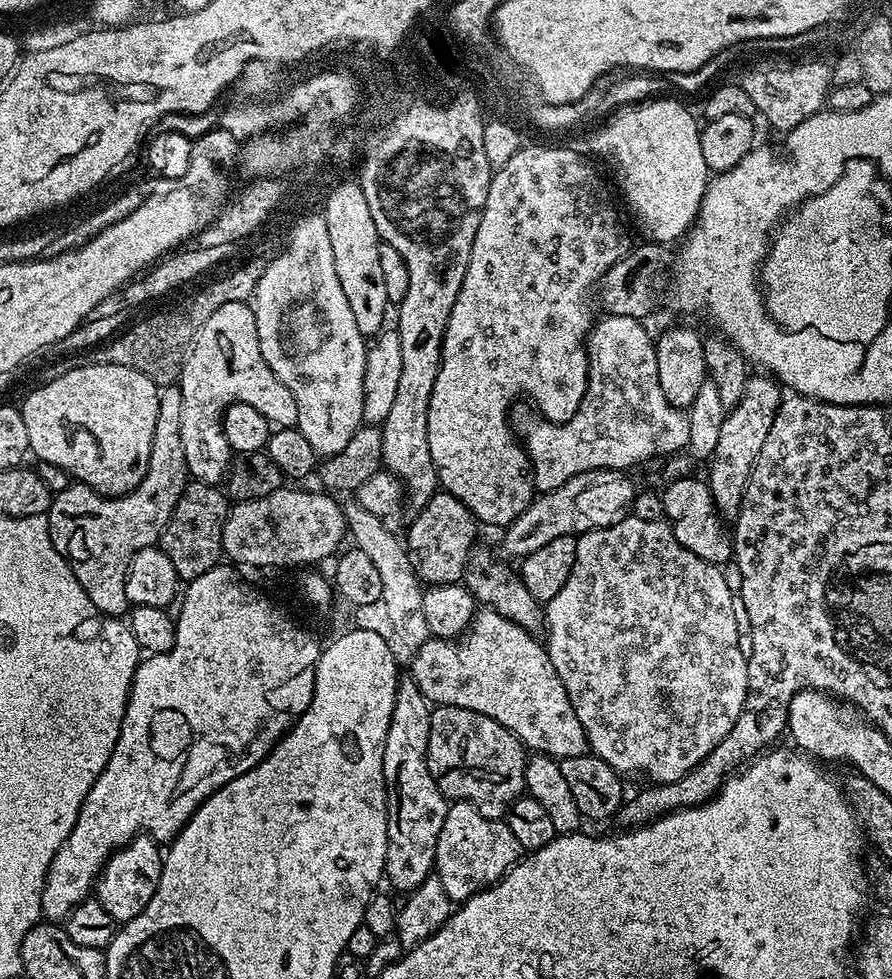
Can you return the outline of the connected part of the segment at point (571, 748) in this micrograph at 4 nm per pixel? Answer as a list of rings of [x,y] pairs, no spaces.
[[[484,606],[472,617],[468,631],[461,636],[451,639],[429,638],[421,648],[415,649],[411,653],[410,675],[418,690],[422,690],[428,699],[429,705],[449,704],[486,714],[486,718],[494,718],[494,722],[506,726],[506,730],[515,734],[525,749],[533,753],[555,756],[559,761],[585,755],[589,751],[586,730],[582,722],[578,722],[578,714],[574,714],[566,686],[562,686],[562,678],[558,678],[554,662],[550,662],[547,647],[541,641],[539,644],[536,638],[510,618]]]

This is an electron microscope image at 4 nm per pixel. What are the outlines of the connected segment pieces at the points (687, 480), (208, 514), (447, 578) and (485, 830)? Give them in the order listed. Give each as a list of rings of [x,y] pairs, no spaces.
[[[689,474],[673,479],[669,483],[672,485],[662,492],[664,516],[672,526],[674,538],[678,538],[678,542],[682,542],[682,546],[686,546],[690,554],[698,554],[698,558],[711,564],[727,565],[727,560],[729,563],[733,554],[732,541],[726,528],[724,532],[725,521],[714,506],[714,498],[707,483],[703,479],[695,480],[694,476]]]
[[[192,480],[182,490],[170,514],[170,522],[166,522],[164,532],[158,541],[159,548],[164,551],[166,558],[170,558],[181,581],[187,582],[198,578],[198,574],[206,574],[206,570],[221,563],[224,550],[222,534],[229,511],[229,497],[217,485]]]
[[[438,490],[430,502],[426,502],[426,506],[422,506],[422,510],[411,518],[413,520],[406,535],[406,547],[416,576],[428,586],[461,583],[468,568],[468,558],[477,543],[476,515],[460,501],[460,497]]]
[[[464,800],[449,803],[442,834],[438,834],[434,875],[440,879],[453,902],[469,900],[483,888],[497,884],[521,859],[518,838],[504,820],[488,820],[473,804]]]

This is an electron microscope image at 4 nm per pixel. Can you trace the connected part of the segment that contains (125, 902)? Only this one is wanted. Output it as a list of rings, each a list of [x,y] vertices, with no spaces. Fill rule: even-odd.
[[[147,834],[135,836],[132,842],[121,848],[104,865],[94,885],[95,899],[106,906],[110,918],[117,922],[133,920],[146,910],[150,898],[154,898],[154,890],[158,890],[158,882],[162,878],[165,853],[161,845]]]

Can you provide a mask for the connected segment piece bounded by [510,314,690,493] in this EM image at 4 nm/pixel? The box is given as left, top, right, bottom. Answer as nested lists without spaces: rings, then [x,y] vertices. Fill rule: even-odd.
[[[607,314],[601,317],[601,320],[599,317],[593,323],[586,341],[588,385],[575,414],[563,422],[553,422],[551,419],[543,420],[542,417],[535,416],[528,408],[517,407],[511,413],[511,423],[522,437],[524,450],[532,463],[534,488],[537,493],[558,490],[558,486],[570,482],[570,478],[580,472],[632,470],[635,464],[652,460],[655,456],[671,458],[683,453],[690,442],[690,422],[687,415],[670,402],[666,402],[666,394],[662,394],[662,386],[658,382],[658,358],[654,336],[651,336],[643,328],[644,324],[634,317]]]

